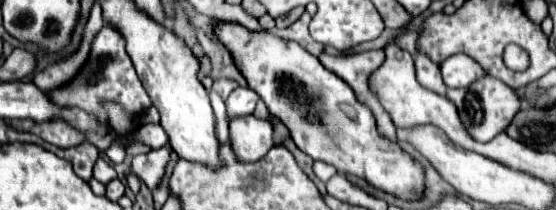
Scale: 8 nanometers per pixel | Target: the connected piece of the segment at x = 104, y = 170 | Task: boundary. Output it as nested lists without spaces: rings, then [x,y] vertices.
[[[98,158],[96,164],[94,164],[94,178],[100,180],[102,184],[108,184],[112,178],[116,178],[116,170],[108,162]]]

